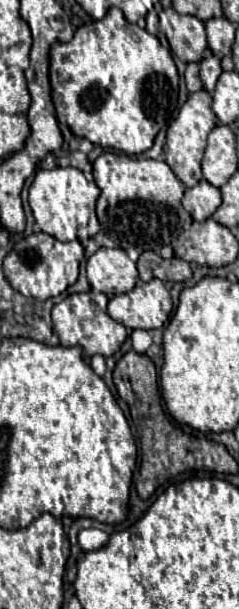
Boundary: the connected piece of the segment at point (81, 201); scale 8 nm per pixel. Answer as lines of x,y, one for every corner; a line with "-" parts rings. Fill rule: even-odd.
56,167
52,171
40,169
30,185
28,203
32,207
38,230
52,235
58,241
84,241
92,239
100,231
100,223
96,219
96,199
100,189
86,181
82,171
74,167

